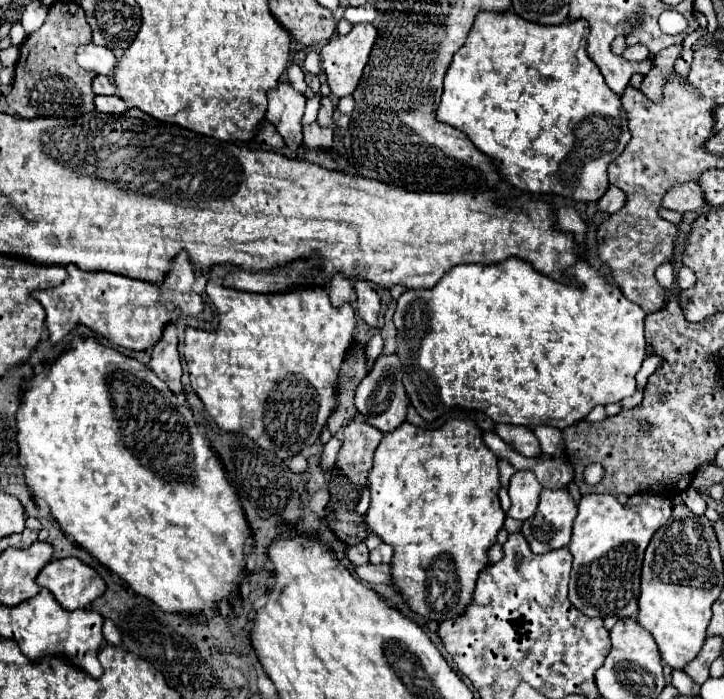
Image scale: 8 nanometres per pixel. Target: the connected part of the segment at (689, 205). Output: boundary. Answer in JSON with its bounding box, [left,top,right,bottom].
[663,181,705,213]

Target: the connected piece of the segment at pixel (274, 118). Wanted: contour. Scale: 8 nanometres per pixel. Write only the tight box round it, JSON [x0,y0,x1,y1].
[265,83,305,151]

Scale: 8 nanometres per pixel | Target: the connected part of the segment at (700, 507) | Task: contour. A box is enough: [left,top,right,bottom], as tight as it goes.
[681,487,707,515]

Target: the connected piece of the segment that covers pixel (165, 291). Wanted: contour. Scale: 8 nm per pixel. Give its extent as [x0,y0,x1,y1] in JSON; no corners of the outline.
[33,251,213,351]

